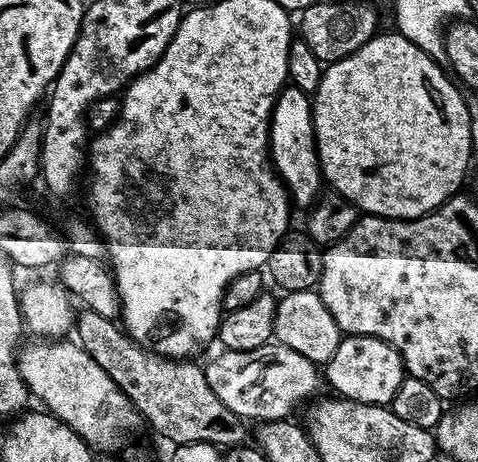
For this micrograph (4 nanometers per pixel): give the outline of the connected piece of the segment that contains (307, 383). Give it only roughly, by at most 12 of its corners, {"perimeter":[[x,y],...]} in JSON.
{"perimeter":[[276,341],[222,350],[207,385],[231,413],[289,419],[323,383],[318,364]]}

